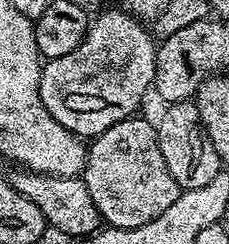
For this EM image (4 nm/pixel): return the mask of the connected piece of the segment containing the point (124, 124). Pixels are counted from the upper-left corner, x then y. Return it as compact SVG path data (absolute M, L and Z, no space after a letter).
M131 116L112 124L112 128L89 143L86 152L86 166L80 177L96 204L98 215L110 228L140 228L176 204L180 193L160 153L157 125L142 117Z

